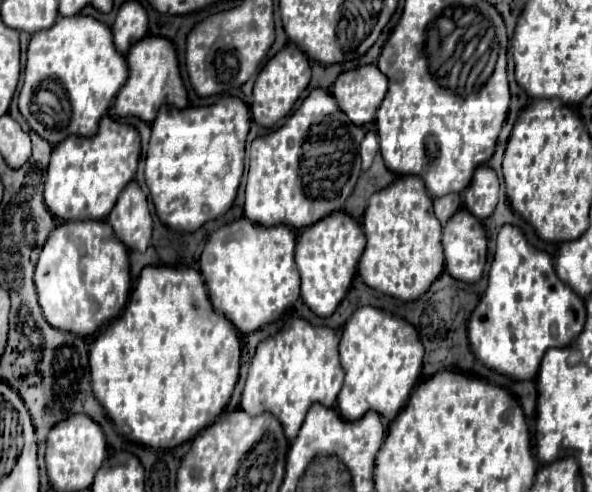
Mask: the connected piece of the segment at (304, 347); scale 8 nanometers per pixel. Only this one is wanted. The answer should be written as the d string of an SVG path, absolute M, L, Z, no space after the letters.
M293 315L279 329L279 333L259 341L243 389L241 409L253 415L263 411L273 413L281 421L287 439L293 441L307 415L307 409L313 403L319 401L325 407L335 407L337 393L345 377L339 363L337 345L339 335L335 329L319 329L307 319Z

